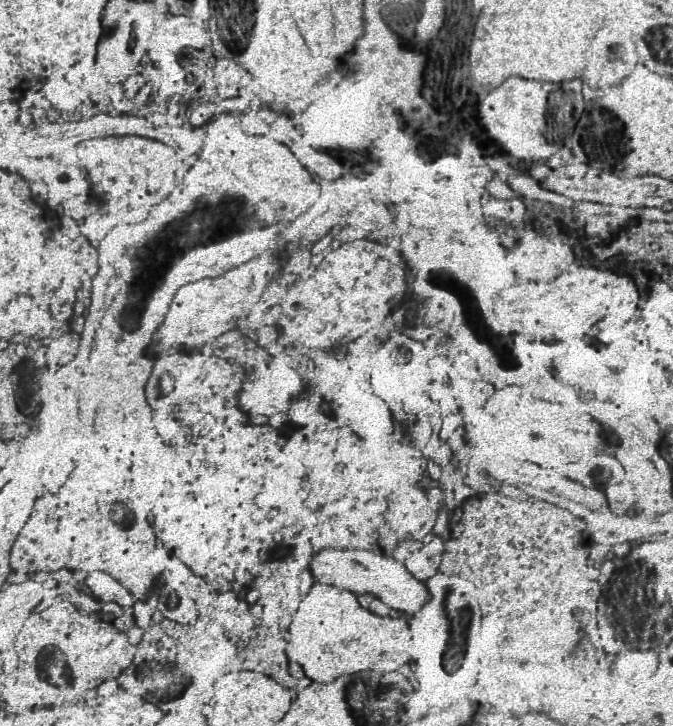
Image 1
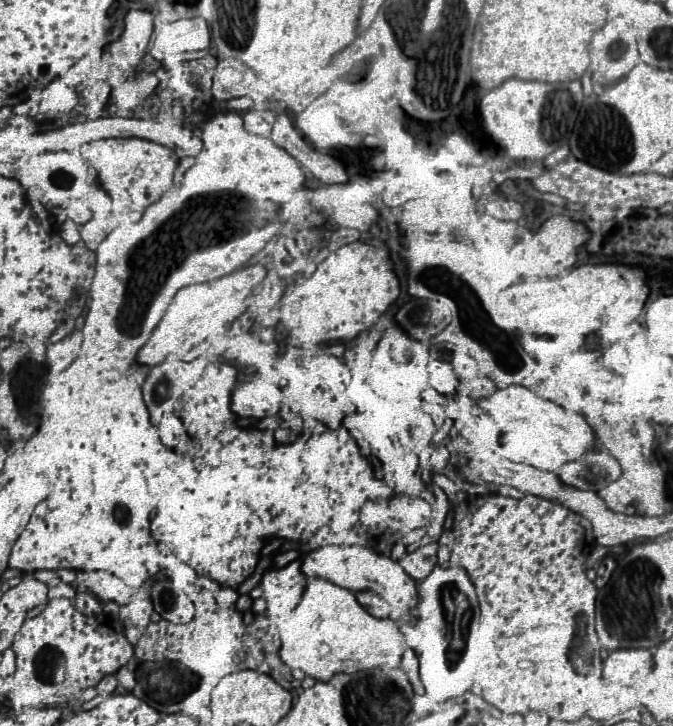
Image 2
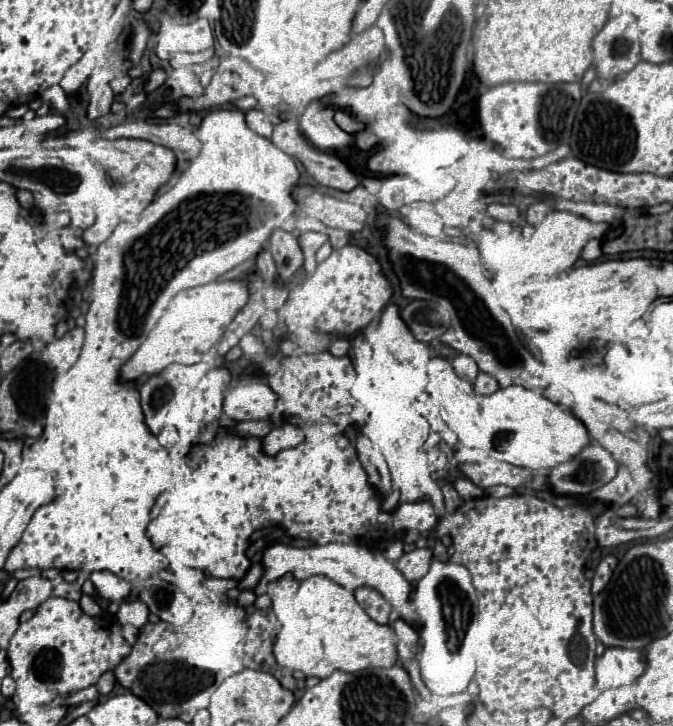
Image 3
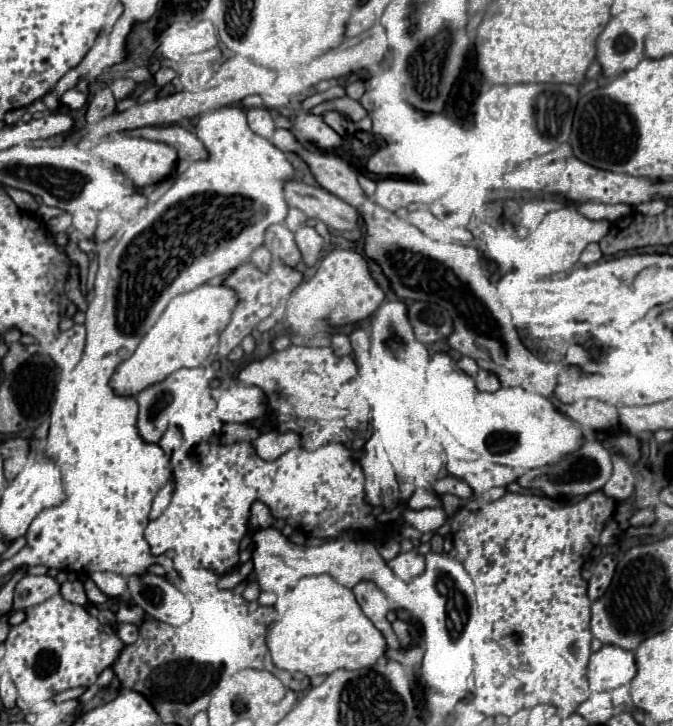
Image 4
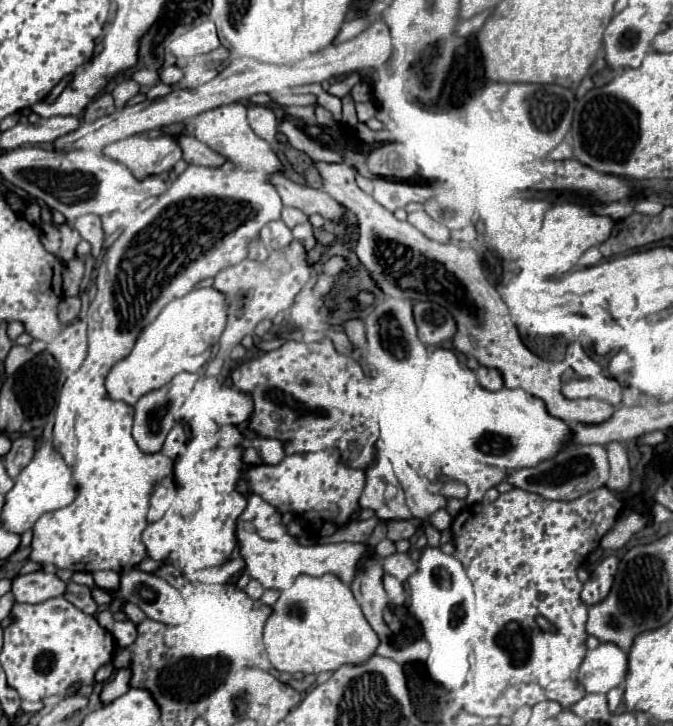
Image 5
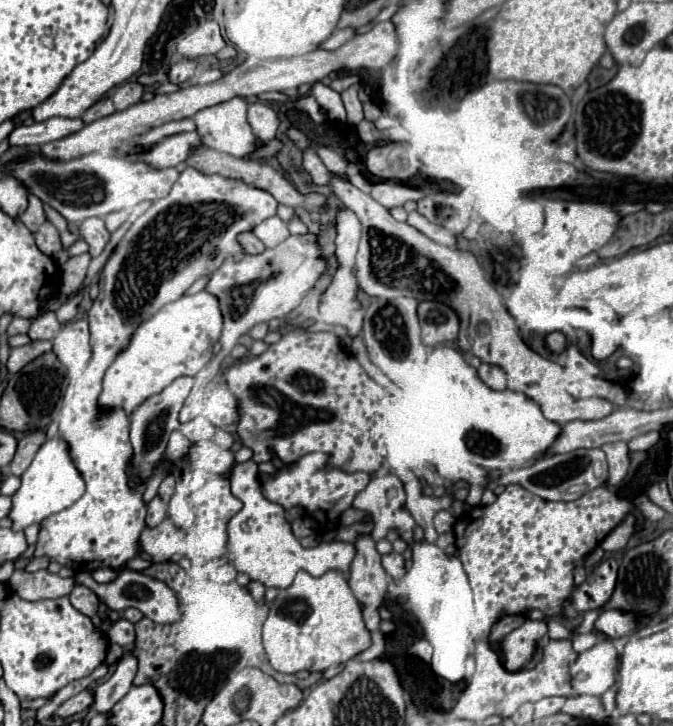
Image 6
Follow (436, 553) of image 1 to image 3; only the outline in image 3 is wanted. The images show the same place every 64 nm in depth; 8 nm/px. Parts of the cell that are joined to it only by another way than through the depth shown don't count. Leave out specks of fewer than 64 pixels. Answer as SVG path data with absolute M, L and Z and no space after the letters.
M416 548L416 550L408 552L408 554L404 554L396 562L396 568L402 572L402 576L408 582L416 582L428 572L430 562L432 562L432 552L428 548Z

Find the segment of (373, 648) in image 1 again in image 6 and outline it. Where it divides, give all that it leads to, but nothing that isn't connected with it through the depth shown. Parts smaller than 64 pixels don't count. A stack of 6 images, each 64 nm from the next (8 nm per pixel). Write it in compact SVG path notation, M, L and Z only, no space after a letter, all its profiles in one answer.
M300 570L294 582L286 590L280 590L270 602L262 636L272 668L282 674L326 670L332 664L348 662L370 646L370 634L364 626L360 604L346 576L338 570L330 570L318 578Z

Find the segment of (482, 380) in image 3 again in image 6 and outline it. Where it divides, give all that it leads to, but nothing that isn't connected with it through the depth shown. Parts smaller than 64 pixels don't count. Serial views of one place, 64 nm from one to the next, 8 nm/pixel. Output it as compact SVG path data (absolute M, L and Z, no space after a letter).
M482 364L478 368L478 374L484 380L484 384L490 386L492 390L506 390L506 374L504 374L504 370L500 366Z

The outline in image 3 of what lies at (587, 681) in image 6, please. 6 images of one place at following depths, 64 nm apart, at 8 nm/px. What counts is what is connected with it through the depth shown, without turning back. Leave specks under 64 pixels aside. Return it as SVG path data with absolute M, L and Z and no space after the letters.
M606 648L602 656L596 658L596 686L598 688L618 688L632 684L644 672L644 656L640 650L626 648Z

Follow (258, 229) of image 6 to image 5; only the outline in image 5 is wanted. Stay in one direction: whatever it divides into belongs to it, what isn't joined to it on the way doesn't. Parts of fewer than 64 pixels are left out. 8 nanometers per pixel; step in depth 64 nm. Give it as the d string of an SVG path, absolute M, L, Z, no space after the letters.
M272 220L260 230L260 240L268 250L280 250L292 242L292 232L282 220Z

